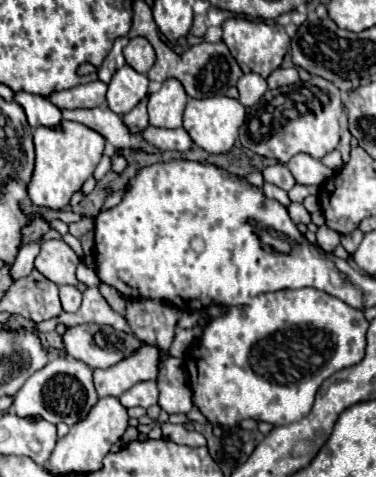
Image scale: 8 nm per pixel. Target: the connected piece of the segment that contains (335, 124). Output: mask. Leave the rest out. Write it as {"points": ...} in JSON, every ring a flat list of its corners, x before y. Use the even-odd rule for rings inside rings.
{"points":[[312,76,308,82,268,90,258,104,246,108,246,120,240,126,240,142,244,148,250,148,260,156,276,158,282,164,286,164,298,152,306,152,320,160,340,142,342,114,344,104,340,90,332,82]]}

